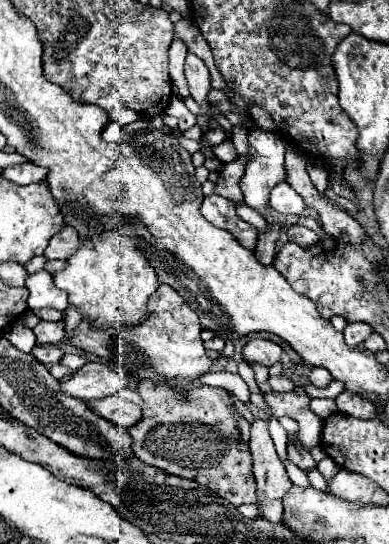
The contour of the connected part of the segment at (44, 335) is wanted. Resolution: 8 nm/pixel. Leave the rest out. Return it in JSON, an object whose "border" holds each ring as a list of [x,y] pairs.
{"border":[[[39,321],[33,327],[39,345],[55,345],[65,339],[65,321]]]}

